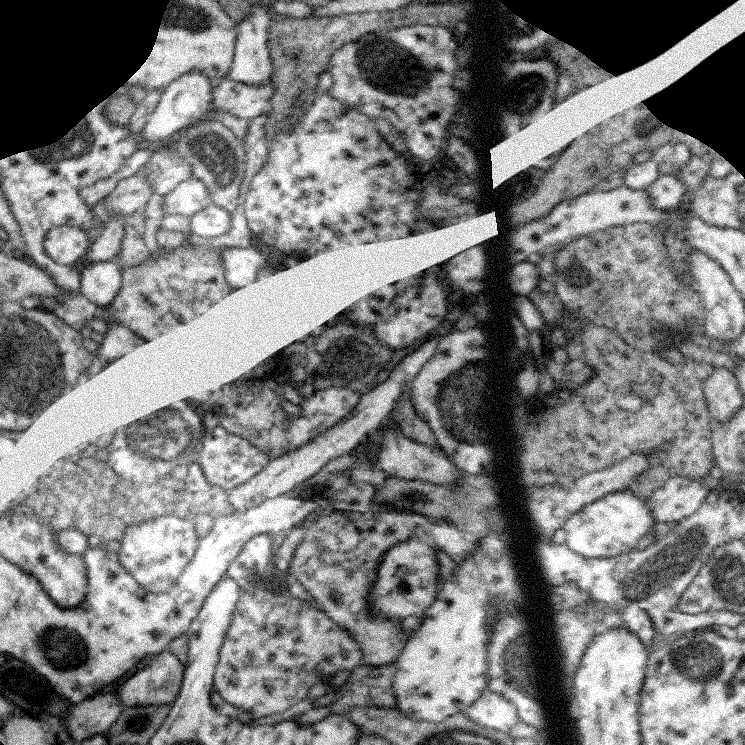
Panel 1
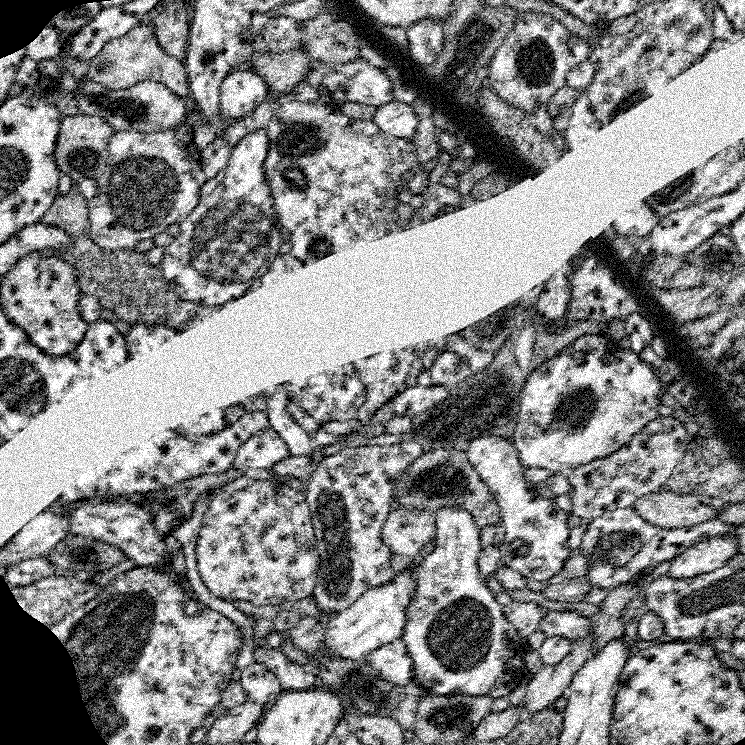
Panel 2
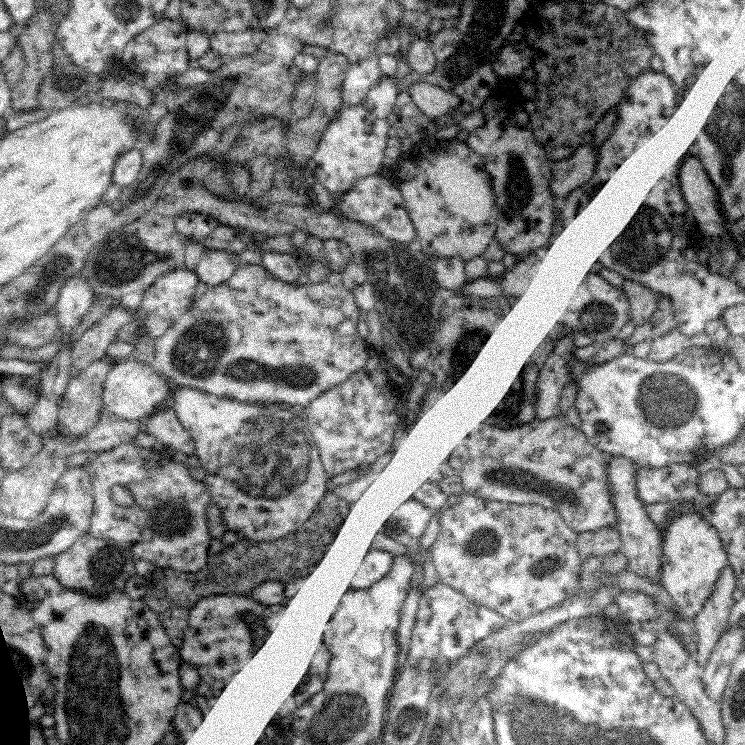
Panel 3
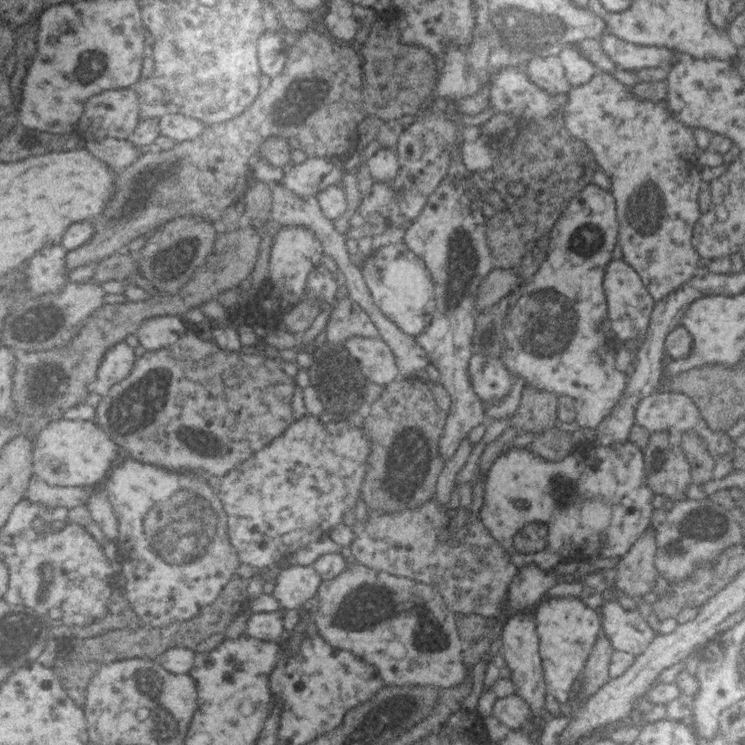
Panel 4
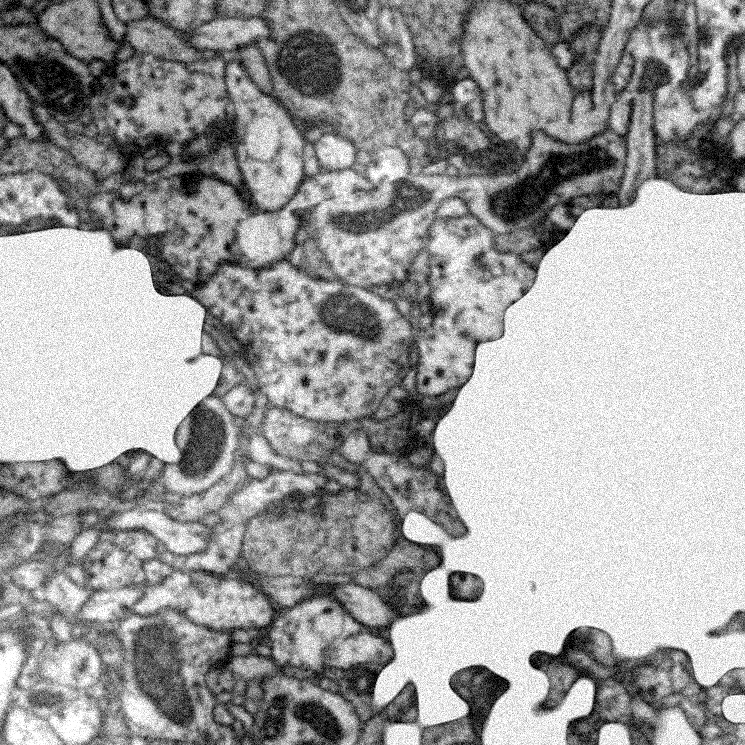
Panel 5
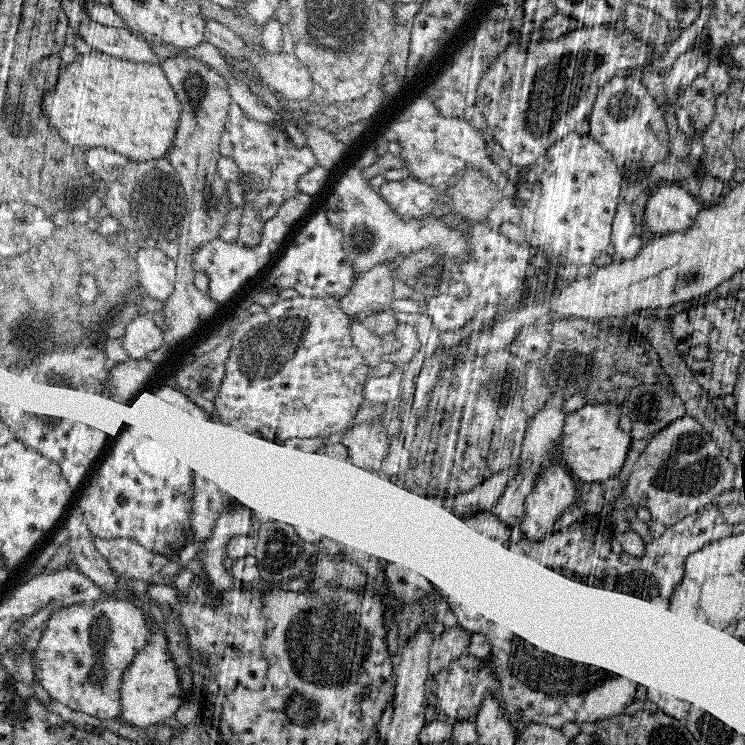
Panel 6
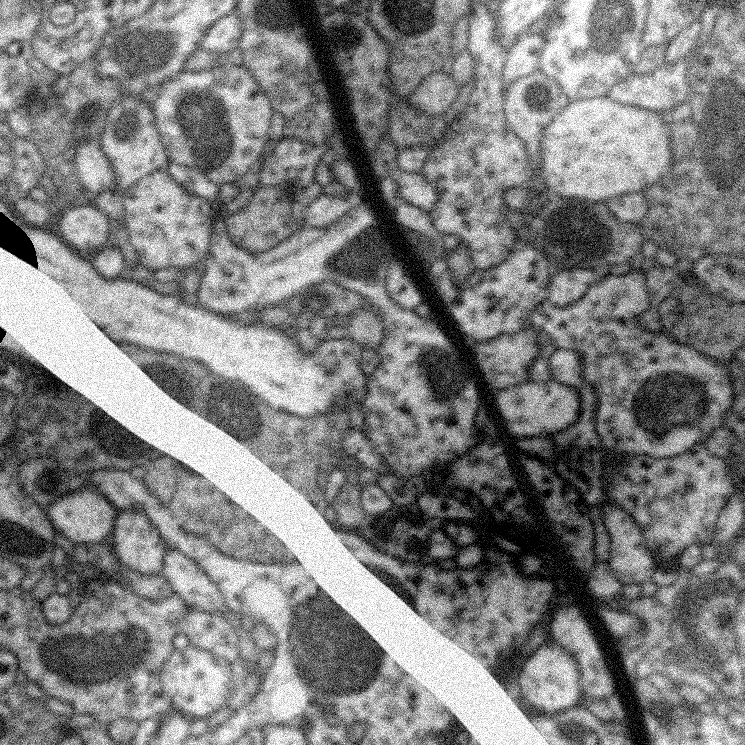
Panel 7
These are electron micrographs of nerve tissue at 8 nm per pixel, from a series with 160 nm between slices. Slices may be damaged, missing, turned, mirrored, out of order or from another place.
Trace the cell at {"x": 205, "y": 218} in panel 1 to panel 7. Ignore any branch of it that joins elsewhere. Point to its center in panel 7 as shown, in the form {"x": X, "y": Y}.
{"x": 565, "y": 288}

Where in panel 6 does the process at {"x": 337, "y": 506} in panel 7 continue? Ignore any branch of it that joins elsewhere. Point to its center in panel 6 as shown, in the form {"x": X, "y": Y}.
{"x": 367, "y": 443}

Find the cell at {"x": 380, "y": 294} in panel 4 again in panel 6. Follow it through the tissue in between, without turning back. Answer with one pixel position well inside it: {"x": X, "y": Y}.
{"x": 413, "y": 200}

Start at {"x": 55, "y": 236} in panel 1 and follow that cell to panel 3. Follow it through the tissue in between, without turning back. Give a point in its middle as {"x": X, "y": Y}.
{"x": 134, "y": 390}

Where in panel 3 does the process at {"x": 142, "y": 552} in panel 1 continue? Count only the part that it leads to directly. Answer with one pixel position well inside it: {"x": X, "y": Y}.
{"x": 372, "y": 567}

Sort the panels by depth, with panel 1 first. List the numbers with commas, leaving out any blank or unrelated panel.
1, 2, 3, 4, 5, 6, 7

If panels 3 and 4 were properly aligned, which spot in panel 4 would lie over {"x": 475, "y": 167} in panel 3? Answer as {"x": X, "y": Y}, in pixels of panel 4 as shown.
{"x": 422, "y": 264}

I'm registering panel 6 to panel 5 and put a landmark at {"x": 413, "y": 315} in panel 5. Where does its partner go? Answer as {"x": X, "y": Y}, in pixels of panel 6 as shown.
{"x": 271, "y": 302}

